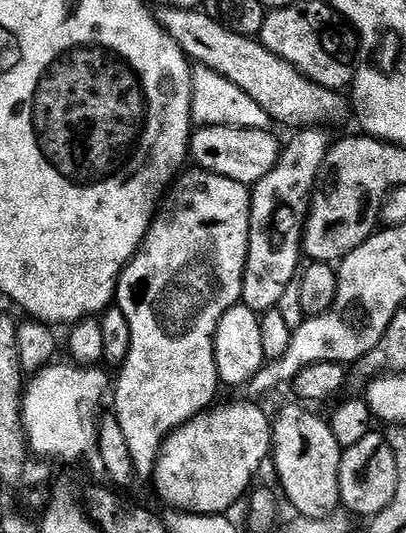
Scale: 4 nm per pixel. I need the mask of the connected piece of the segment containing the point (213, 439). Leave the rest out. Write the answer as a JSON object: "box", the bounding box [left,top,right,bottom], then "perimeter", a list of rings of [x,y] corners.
{"box":[151,402,273,515],"perimeter":[[[225,402],[214,405],[212,408],[194,415],[189,422],[185,422],[183,425],[172,430],[165,438],[165,443],[161,446],[161,451],[157,457],[157,462],[153,466],[153,473],[151,475],[151,481],[153,486],[157,489],[157,494],[166,502],[165,506],[174,510],[184,511],[186,514],[219,514],[224,515],[229,512],[229,509],[244,496],[245,493],[250,493],[249,485],[253,482],[253,477],[261,470],[261,465],[264,462],[268,463],[271,458],[271,451],[273,449],[273,428],[271,425],[270,415],[265,415],[259,407],[253,402]]]}

